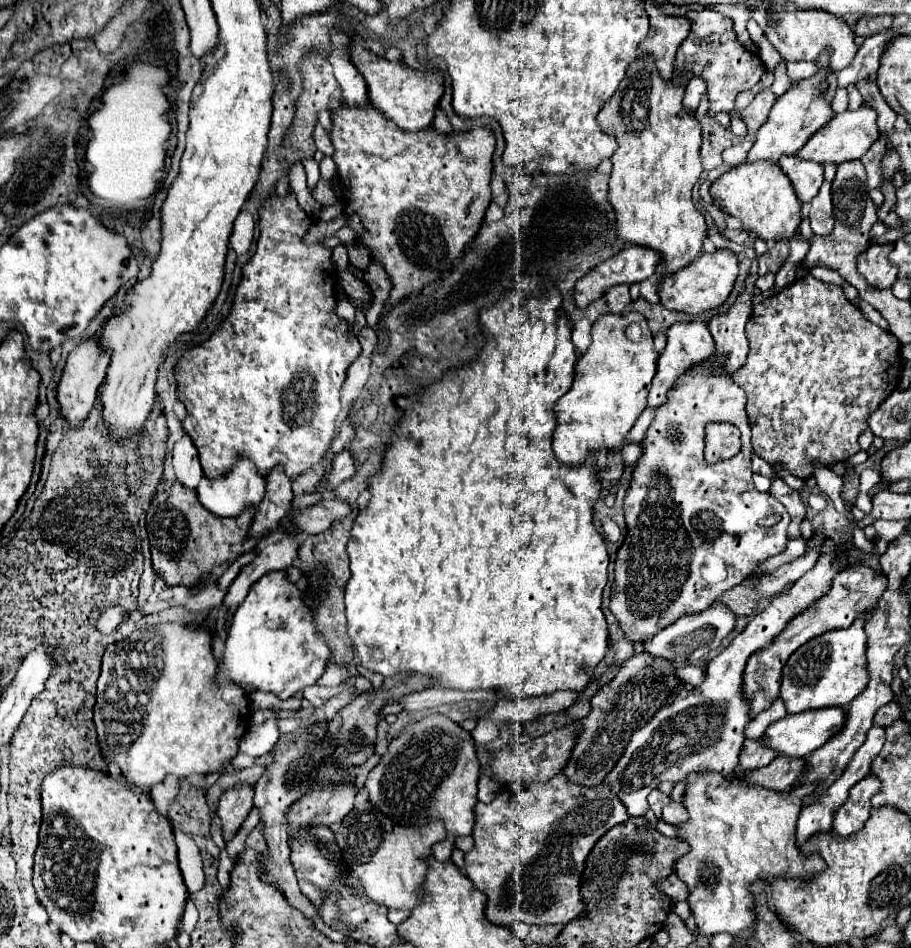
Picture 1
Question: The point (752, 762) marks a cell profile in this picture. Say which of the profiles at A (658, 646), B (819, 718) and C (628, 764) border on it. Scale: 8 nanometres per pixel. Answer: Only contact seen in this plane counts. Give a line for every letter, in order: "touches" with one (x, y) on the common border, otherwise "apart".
A: apart
B: touches (766, 748)
C: touches (738, 755)

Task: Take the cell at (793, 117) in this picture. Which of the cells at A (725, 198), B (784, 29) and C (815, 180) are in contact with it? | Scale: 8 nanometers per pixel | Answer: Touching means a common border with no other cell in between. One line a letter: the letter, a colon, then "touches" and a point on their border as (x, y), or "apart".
A: touches (763, 161)
B: touches (827, 62)
C: touches (785, 155)

